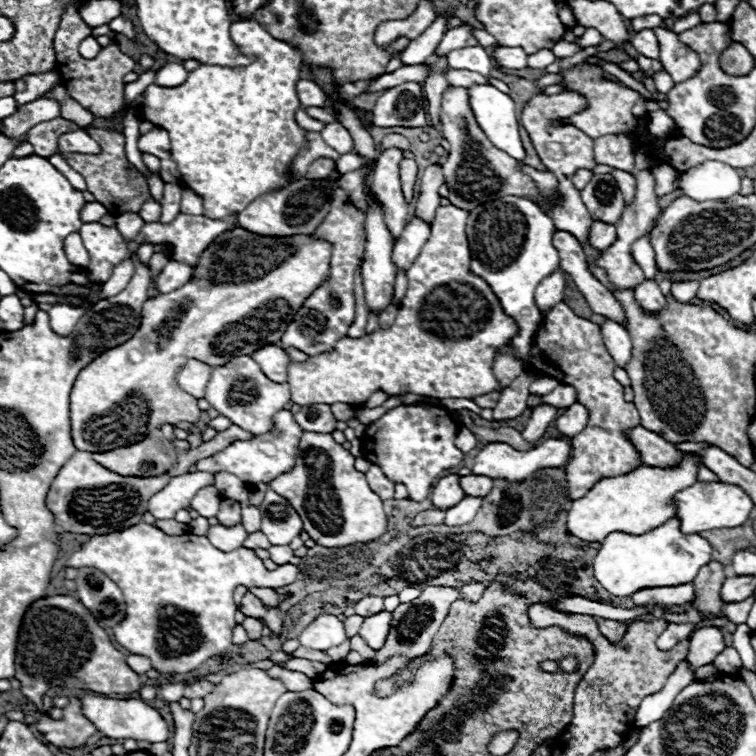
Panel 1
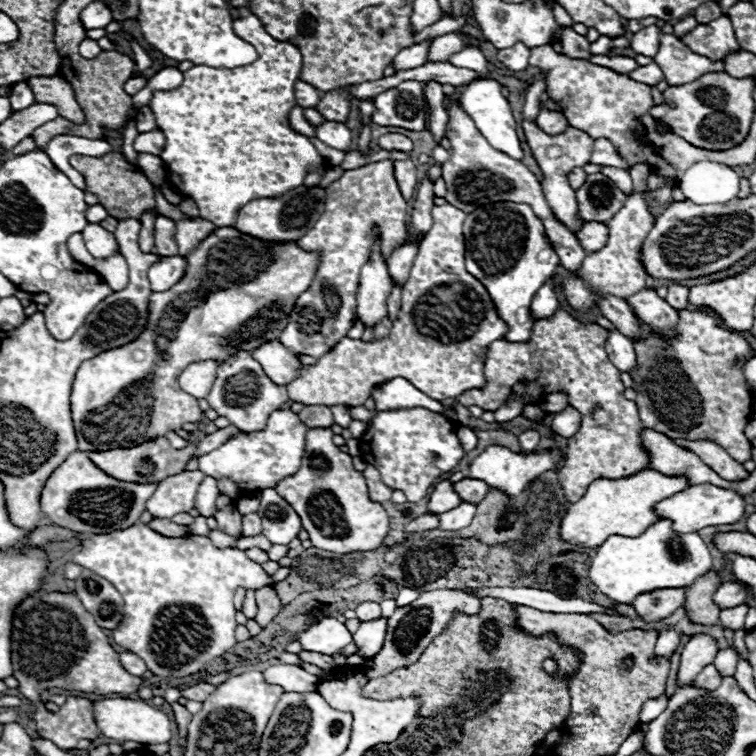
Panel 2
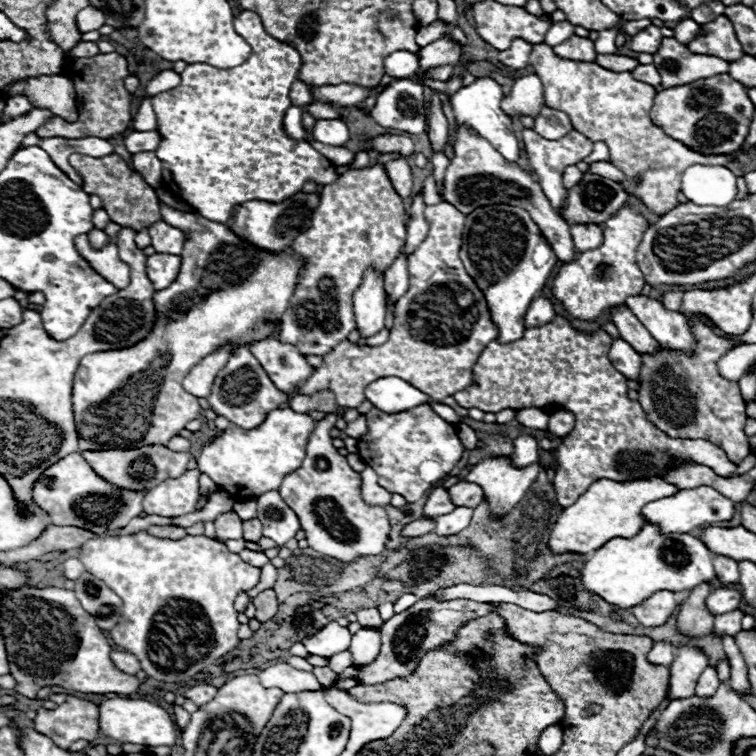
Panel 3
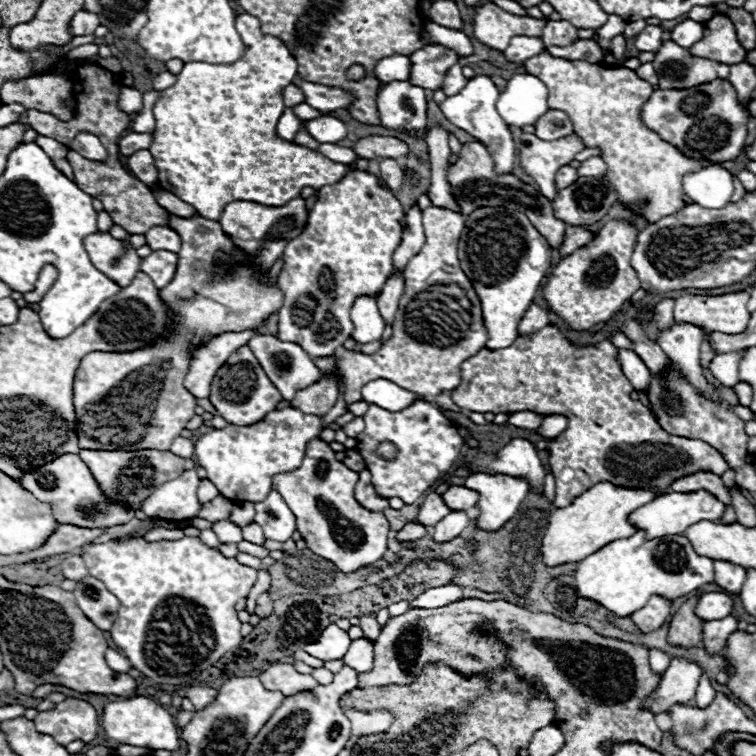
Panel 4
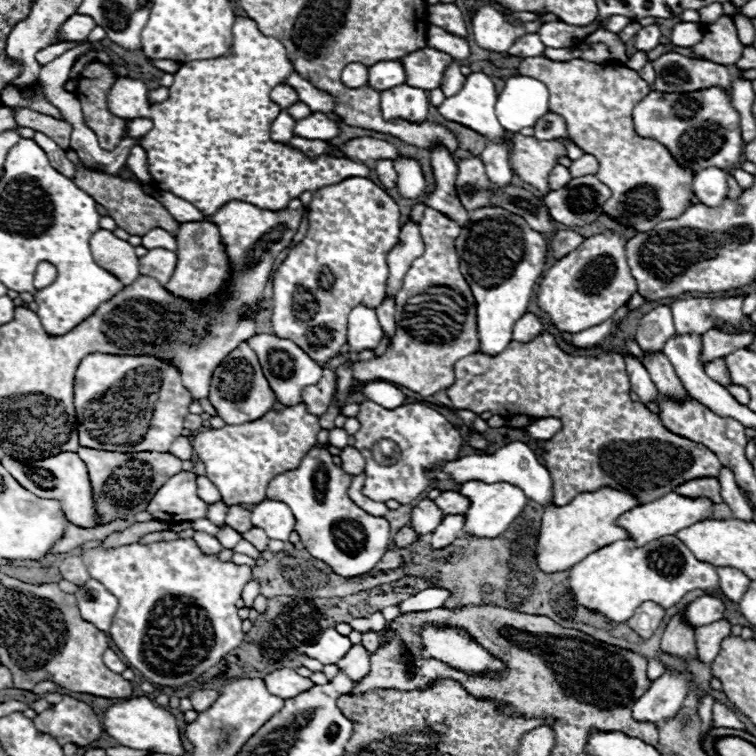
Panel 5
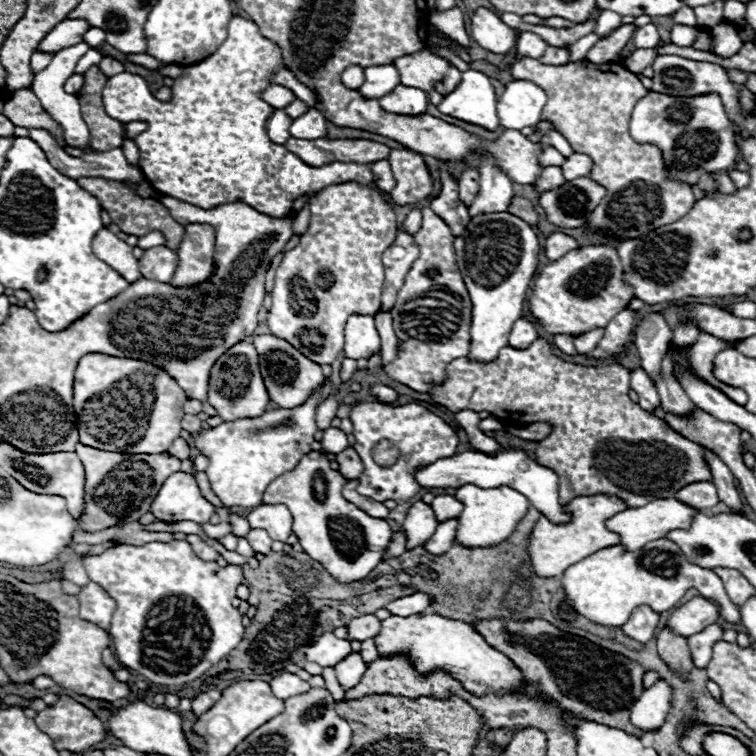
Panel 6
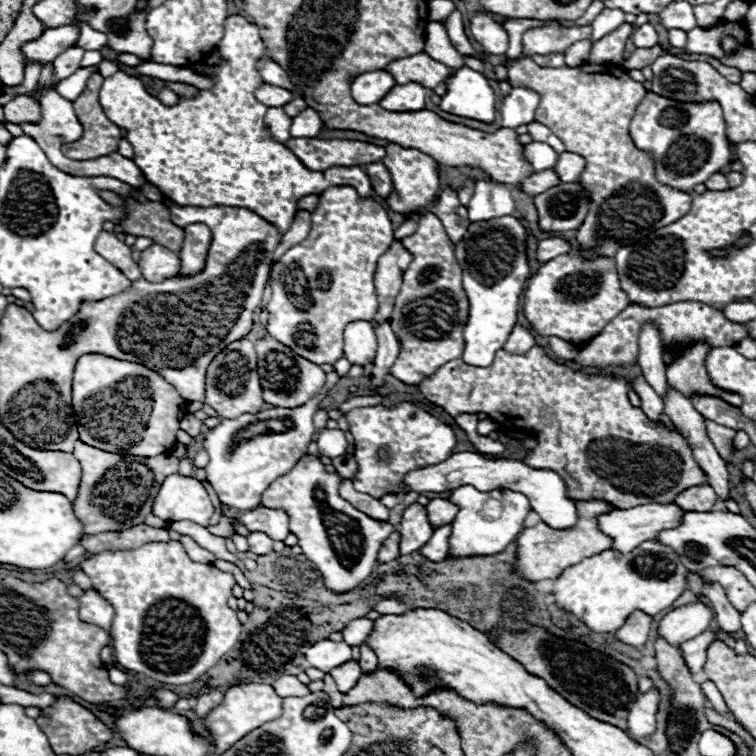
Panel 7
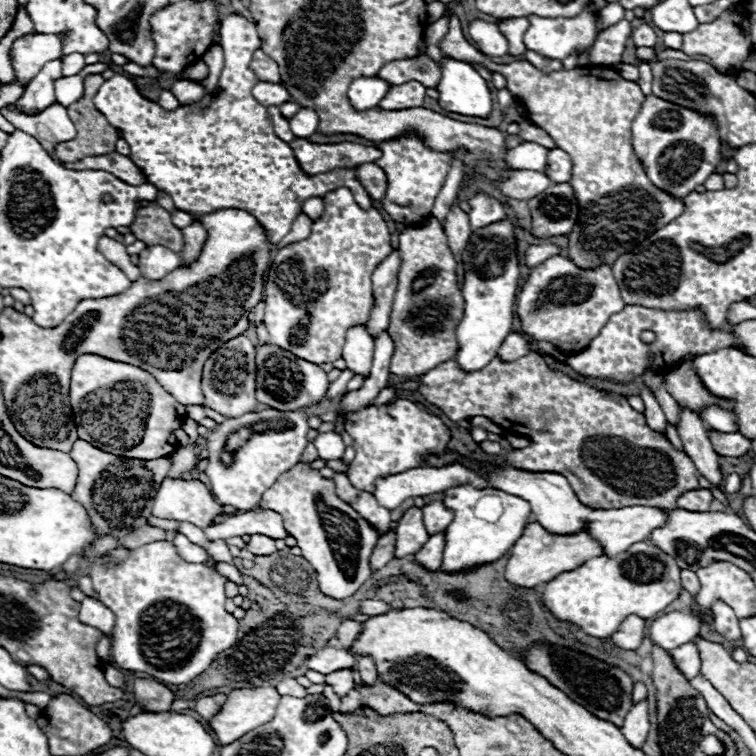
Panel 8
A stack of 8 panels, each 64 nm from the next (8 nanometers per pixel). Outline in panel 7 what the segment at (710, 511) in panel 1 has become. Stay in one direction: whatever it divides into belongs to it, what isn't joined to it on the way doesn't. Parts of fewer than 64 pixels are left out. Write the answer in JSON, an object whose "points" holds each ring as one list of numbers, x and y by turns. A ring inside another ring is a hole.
{"points":[[644,504,598,516,598,530,614,540,612,550,630,552,646,540,654,540,660,530,680,524,682,508,676,504]]}

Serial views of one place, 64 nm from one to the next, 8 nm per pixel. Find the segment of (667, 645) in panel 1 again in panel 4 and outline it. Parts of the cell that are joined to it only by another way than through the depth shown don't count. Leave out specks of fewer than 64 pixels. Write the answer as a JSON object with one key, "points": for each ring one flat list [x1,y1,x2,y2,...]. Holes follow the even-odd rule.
{"points":[[650,650,650,668,652,668,652,672,660,674,660,672,664,672,668,668,668,664,670,664,670,658,664,652]]}

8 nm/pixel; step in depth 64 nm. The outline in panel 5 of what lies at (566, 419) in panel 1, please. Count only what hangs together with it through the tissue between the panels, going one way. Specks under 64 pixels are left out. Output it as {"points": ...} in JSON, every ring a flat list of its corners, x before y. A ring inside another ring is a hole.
{"points":[[556,418,536,420,534,424,524,426,522,430,524,430,530,438,534,438,534,440,548,440,548,438,552,438,552,436,560,430,560,420,556,420]]}

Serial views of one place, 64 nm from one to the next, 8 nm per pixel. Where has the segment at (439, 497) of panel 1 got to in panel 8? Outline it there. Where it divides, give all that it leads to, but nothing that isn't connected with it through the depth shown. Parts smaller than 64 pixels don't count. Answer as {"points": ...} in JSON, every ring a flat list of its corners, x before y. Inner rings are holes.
{"points":[[412,506,396,526,396,558,416,554,428,540,428,532,422,522,422,508]]}

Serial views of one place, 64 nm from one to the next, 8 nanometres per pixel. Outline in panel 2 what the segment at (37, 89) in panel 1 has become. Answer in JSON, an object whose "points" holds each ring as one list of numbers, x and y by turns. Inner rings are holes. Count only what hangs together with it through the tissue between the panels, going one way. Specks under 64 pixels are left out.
{"points":[[18,82,18,84,12,84,12,92,10,92,10,108,12,112,20,112,22,108,28,108,30,104,34,104,34,96,28,88,26,82]]}

